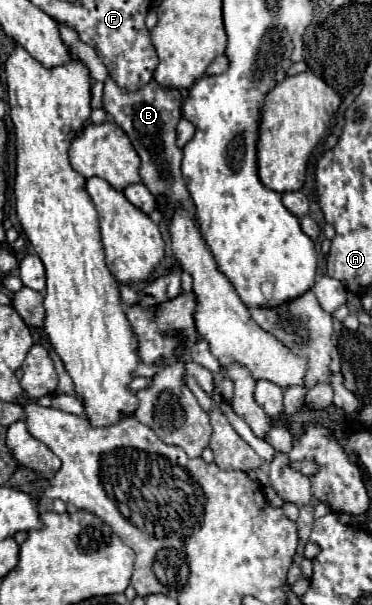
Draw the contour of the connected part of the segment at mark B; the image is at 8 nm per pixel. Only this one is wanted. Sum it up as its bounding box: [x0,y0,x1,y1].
[59,24,189,204]

